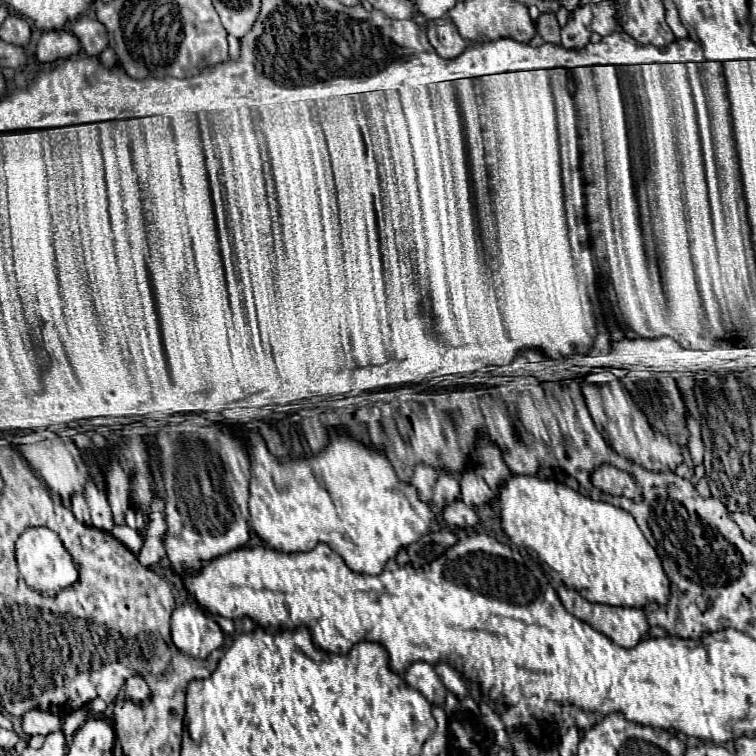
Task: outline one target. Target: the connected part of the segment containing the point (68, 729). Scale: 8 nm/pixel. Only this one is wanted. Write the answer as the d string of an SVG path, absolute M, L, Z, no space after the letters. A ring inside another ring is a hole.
M86 705L81 709L72 712L72 714L68 714L62 728L65 736L67 738L72 738L76 730L78 730L78 728L80 728L80 726L82 726L85 721L92 716L95 716L95 713L91 709L90 705Z

